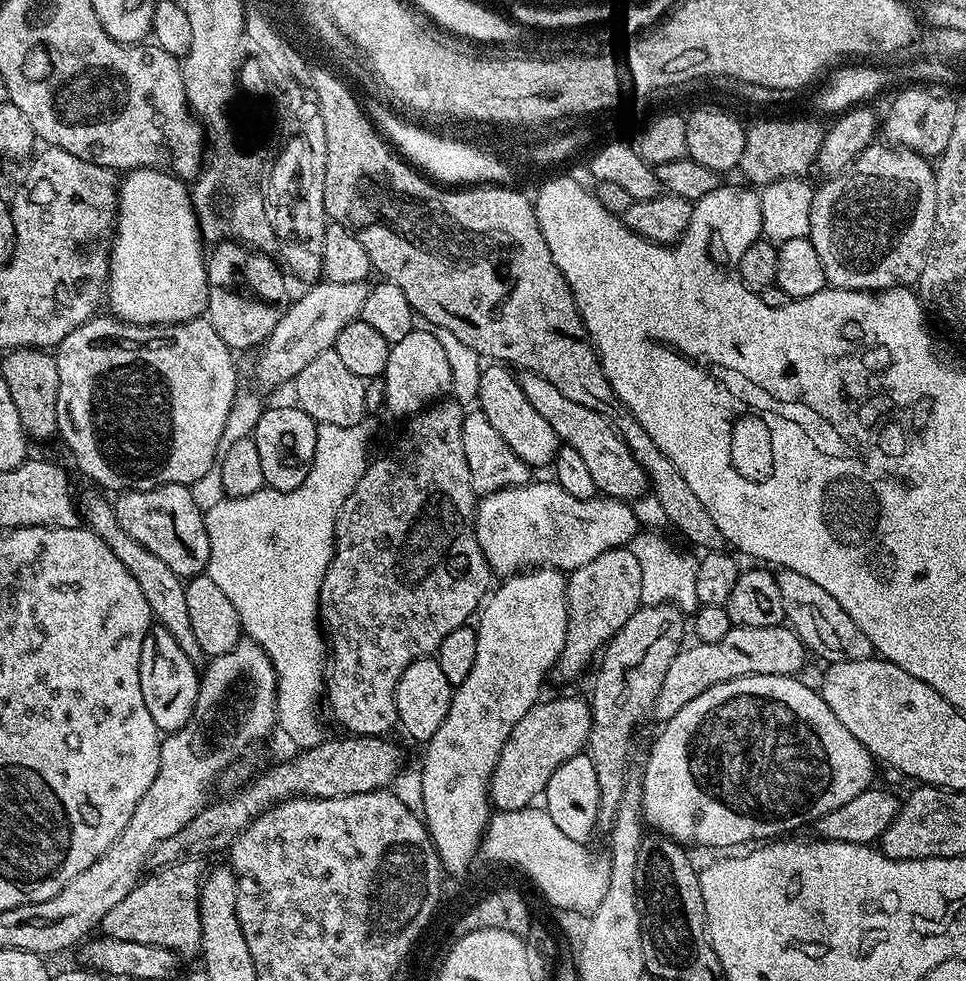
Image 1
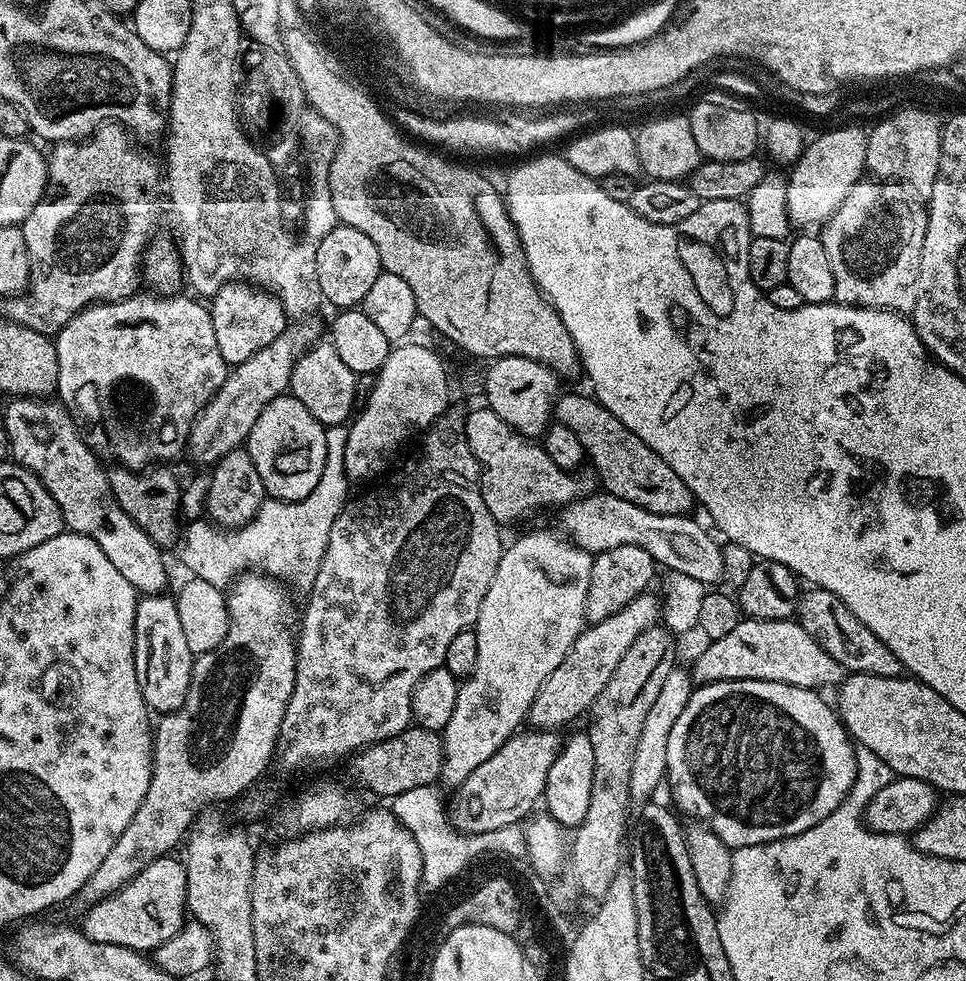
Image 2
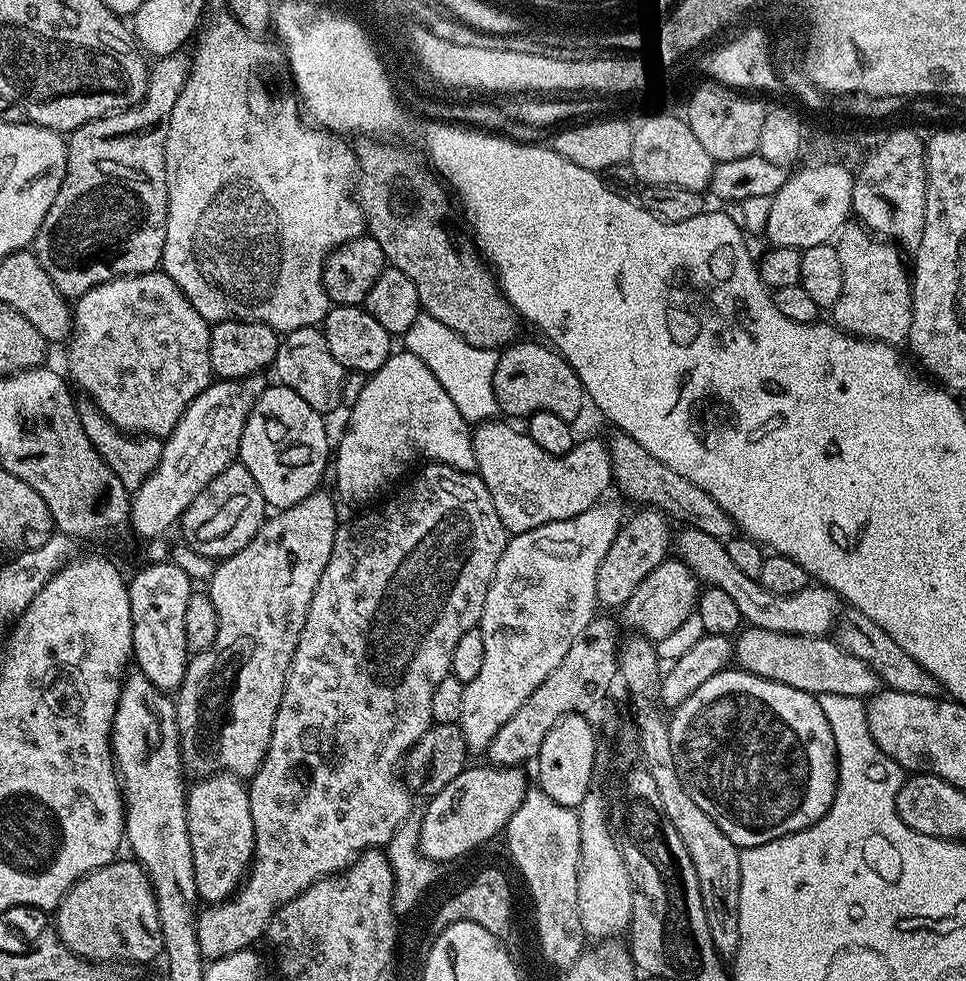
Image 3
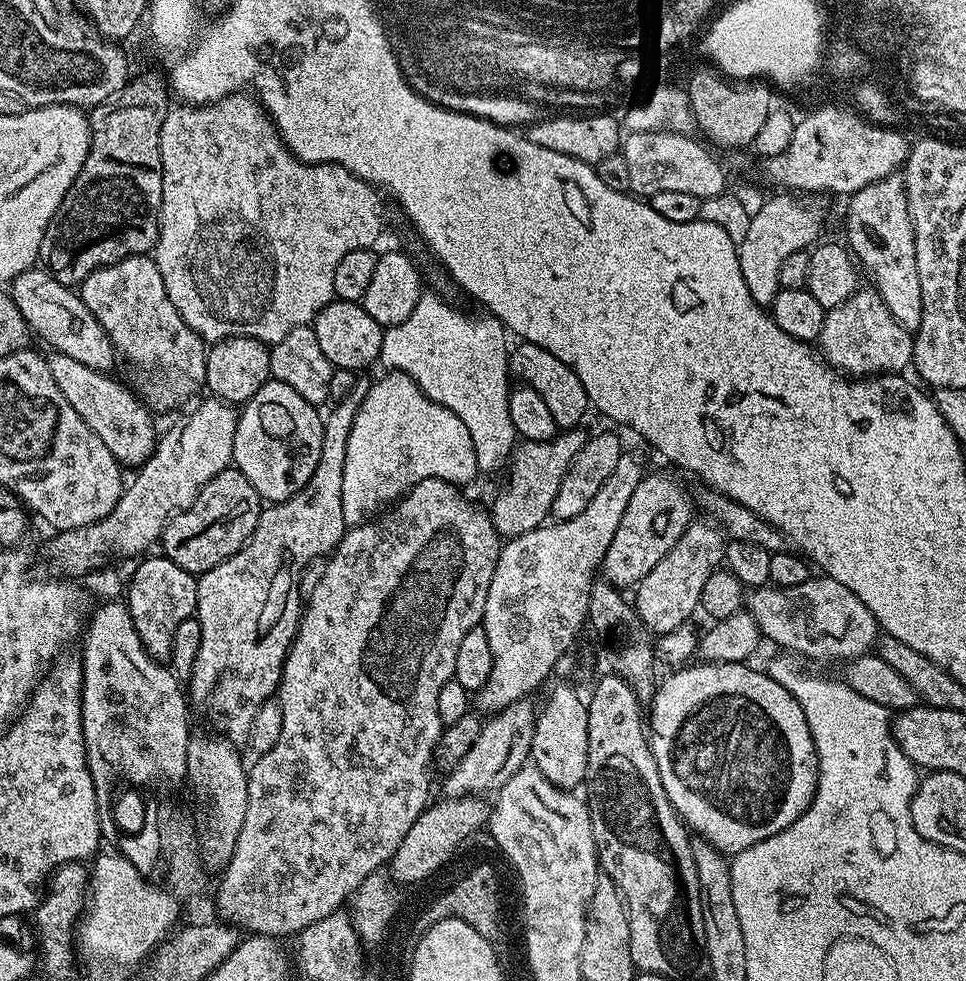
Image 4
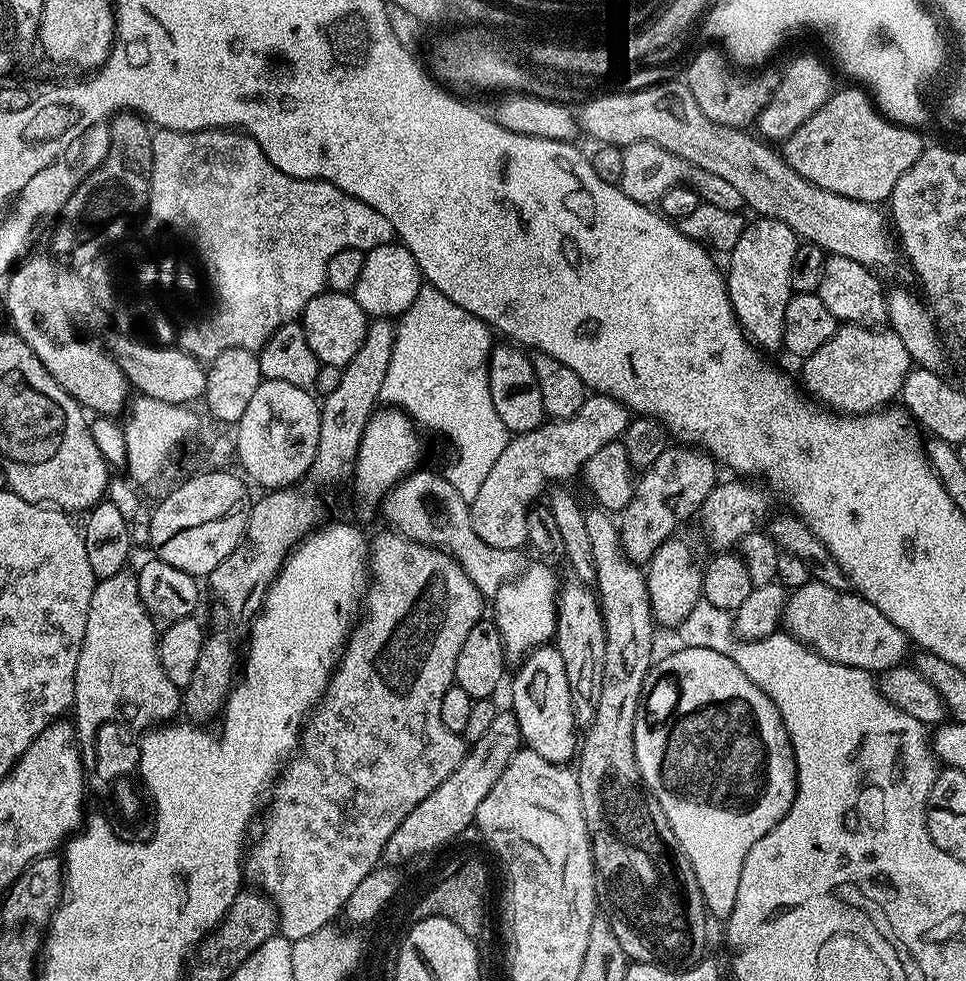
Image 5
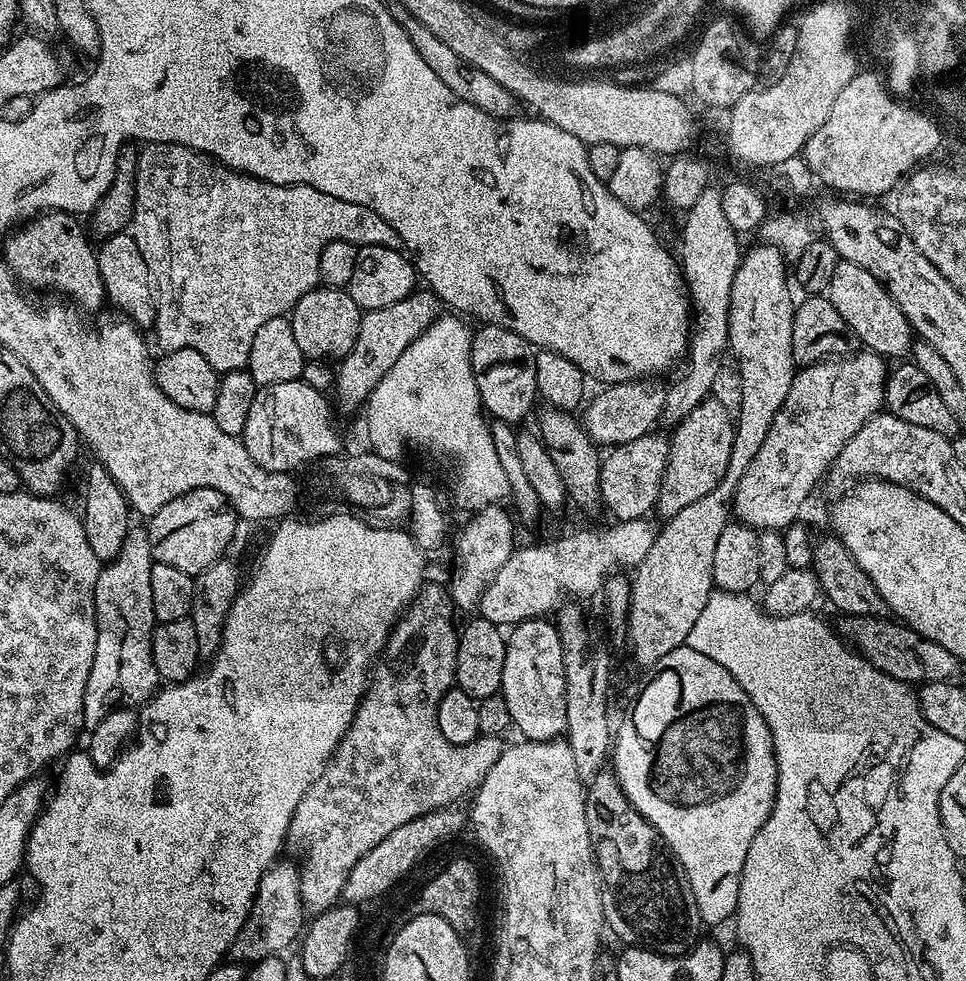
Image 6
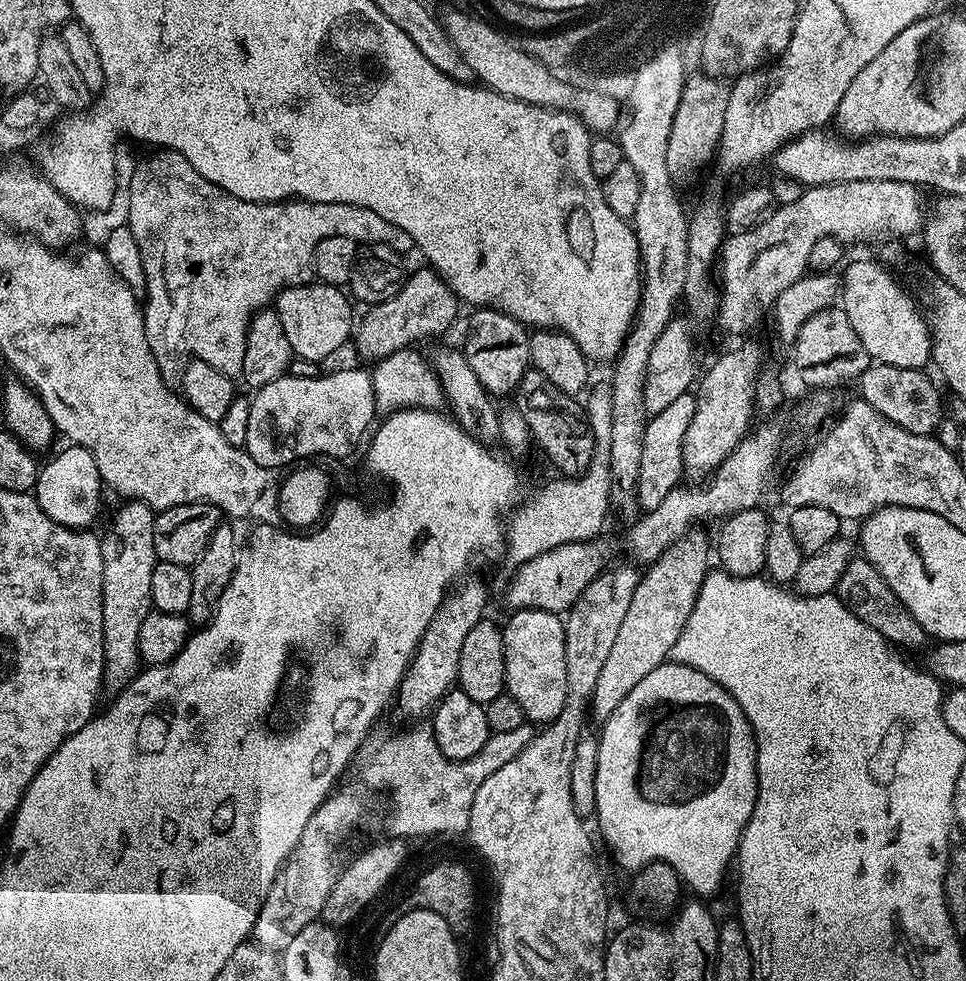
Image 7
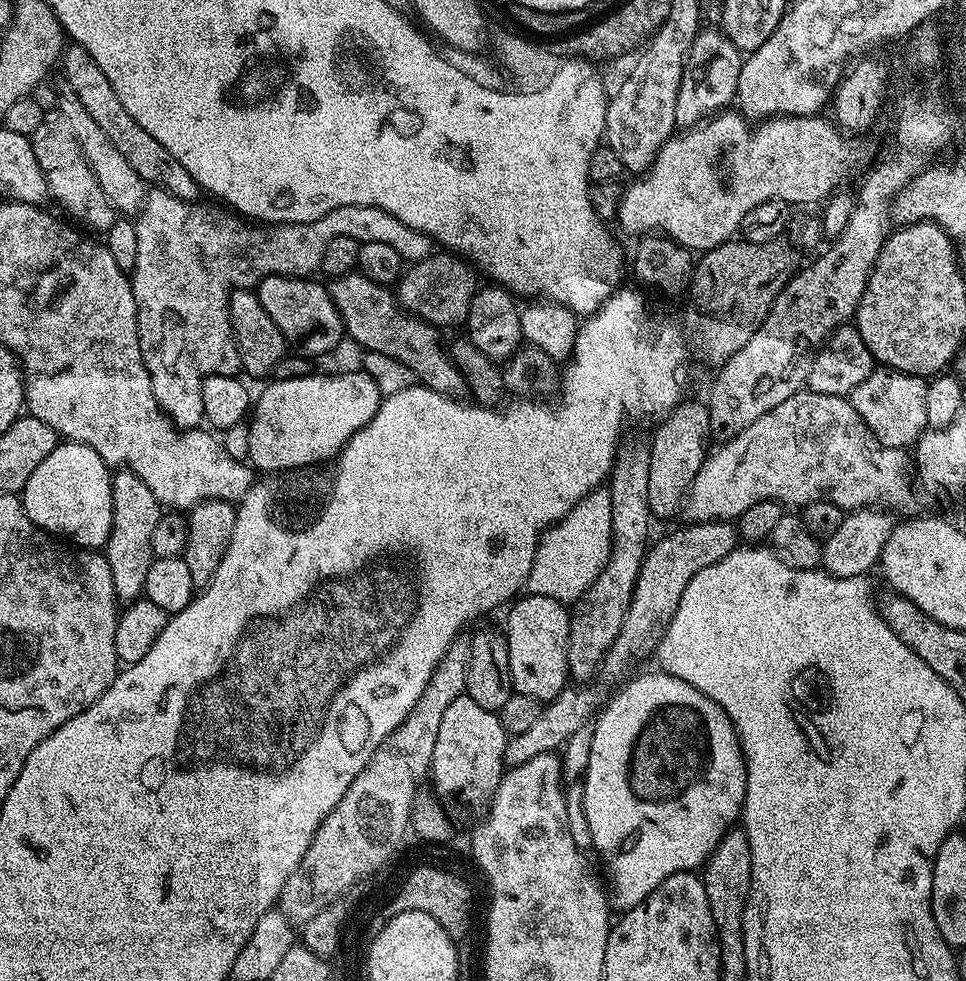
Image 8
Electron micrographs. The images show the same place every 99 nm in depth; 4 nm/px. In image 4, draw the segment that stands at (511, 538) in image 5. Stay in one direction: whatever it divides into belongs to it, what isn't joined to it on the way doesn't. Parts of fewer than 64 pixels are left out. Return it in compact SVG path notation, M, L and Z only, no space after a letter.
M579 427L557 431L554 438L546 442L526 440L515 445L507 461L508 477L500 493L492 500L490 515L492 524L501 538L521 536L541 527L549 519L552 503L571 468L578 450L587 442L589 433Z

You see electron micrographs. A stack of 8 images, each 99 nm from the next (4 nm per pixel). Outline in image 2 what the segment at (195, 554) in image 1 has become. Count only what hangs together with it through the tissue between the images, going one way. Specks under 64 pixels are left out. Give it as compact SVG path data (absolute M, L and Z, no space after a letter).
M156 466L151 470L133 470L130 468L113 467L108 472L110 490L116 496L118 506L134 518L134 522L155 544L167 546L181 539L181 493L182 484L176 481L176 476L164 466Z

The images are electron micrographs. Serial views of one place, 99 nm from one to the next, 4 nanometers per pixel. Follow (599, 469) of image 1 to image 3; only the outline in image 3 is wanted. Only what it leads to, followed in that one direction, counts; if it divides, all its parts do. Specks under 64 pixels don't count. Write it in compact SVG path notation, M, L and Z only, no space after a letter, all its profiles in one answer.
M619 430L611 433L612 437L607 437L606 443L608 453L612 456L612 478L615 487L621 488L636 506L647 506L657 508L665 516L673 521L681 520L681 525L702 530L702 534L710 534L714 538L725 542L733 539L737 535L736 523L702 490L702 486L694 486L690 478L682 478L682 474L677 474L675 470L670 470L666 462L658 462L646 446L634 442L625 432Z

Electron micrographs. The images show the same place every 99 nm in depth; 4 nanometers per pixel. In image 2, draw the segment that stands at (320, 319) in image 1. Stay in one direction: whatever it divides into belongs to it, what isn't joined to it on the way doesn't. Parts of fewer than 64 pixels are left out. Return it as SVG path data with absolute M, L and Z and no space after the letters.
M304 318L299 322L289 323L284 332L278 334L274 342L270 342L270 346L262 346L258 354L246 358L246 362L235 365L220 389L212 395L212 401L200 411L200 415L192 424L192 432L188 436L187 455L192 455L200 464L212 466L226 454L241 447L247 441L250 430L254 430L258 414L262 414L262 410L266 410L266 406L274 402L274 398L289 391L288 383L298 358L320 339L320 324L316 318Z

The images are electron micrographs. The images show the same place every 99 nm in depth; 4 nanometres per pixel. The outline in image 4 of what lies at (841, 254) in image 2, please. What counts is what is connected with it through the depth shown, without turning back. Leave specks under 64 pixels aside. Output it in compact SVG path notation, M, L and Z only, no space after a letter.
M860 286L842 306L825 311L818 348L826 363L837 372L849 378L867 378L903 373L904 367L907 369L912 362L913 339L913 333L907 332L890 314L875 288Z

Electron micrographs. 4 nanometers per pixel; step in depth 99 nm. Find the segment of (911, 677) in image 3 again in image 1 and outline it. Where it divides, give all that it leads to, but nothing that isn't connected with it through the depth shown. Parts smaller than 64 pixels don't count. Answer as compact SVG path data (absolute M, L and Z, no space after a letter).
M780 568L775 573L775 577L782 593L785 621L797 636L803 638L805 649L809 653L817 652L824 662L833 664L873 659L874 649L870 638L866 638L866 634L858 630L858 622L854 622L854 618L850 618L850 614L842 610L834 594L822 590L822 586L814 582L814 578L806 578L806 574L798 574L798 570Z

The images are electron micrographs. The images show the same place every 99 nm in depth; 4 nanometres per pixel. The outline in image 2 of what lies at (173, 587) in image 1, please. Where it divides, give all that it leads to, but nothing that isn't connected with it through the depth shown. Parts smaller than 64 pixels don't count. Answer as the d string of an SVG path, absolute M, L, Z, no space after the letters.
M12 398L7 402L9 404L4 412L2 427L8 435L11 459L34 473L44 483L46 490L50 490L54 502L58 502L58 510L62 510L65 529L98 542L98 546L102 546L102 554L110 558L111 564L122 574L122 578L126 578L126 582L130 582L130 586L136 588L137 593L145 596L161 595L168 584L168 568L164 565L163 554L160 553L163 552L161 545L155 544L146 534L146 530L138 527L134 518L130 518L130 514L126 514L126 510L118 506L116 496L110 490L108 472L103 468L105 465L101 457L88 447L81 429L67 408L52 398Z

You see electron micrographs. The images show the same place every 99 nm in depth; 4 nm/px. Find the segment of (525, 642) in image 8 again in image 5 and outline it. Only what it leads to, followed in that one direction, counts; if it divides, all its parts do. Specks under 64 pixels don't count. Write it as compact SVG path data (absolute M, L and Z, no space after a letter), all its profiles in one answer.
M554 646L536 648L529 653L519 665L516 677L512 680L512 704L510 710L516 715L520 727L520 739L526 745L527 751L542 754L546 762L567 765L568 759L578 752L578 729L574 718L574 706L570 702L570 682L566 682L566 670L562 666L562 654Z

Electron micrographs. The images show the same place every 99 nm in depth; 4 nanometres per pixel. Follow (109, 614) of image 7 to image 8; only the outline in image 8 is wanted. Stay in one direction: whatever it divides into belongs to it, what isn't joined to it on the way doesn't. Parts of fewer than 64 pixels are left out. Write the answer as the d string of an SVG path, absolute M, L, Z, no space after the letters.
M121 467L112 478L112 529L106 545L106 555L110 574L114 574L114 588L117 597L124 602L141 599L146 586L146 573L150 571L153 562L152 539L154 526L158 526L162 515L162 506L158 498L154 498L150 486L138 478L130 469Z

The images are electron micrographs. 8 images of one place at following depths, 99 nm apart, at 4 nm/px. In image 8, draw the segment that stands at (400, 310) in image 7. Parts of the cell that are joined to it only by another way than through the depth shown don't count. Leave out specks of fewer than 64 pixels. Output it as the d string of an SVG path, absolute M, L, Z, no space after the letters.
M447 250L433 251L432 255L424 260L417 260L400 277L399 284L395 285L394 295L400 302L401 309L407 310L414 316L419 316L427 324L435 324L437 329L452 328L455 324L463 325L468 318L468 311L478 287L478 273L465 257L453 254Z

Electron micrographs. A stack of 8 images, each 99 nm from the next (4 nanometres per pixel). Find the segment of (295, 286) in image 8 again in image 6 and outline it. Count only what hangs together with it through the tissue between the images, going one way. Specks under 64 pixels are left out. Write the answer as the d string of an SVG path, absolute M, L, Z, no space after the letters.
M318 286L310 294L302 294L292 307L290 319L294 338L308 360L339 362L350 350L354 350L354 338L358 338L358 326L362 310L342 288Z

